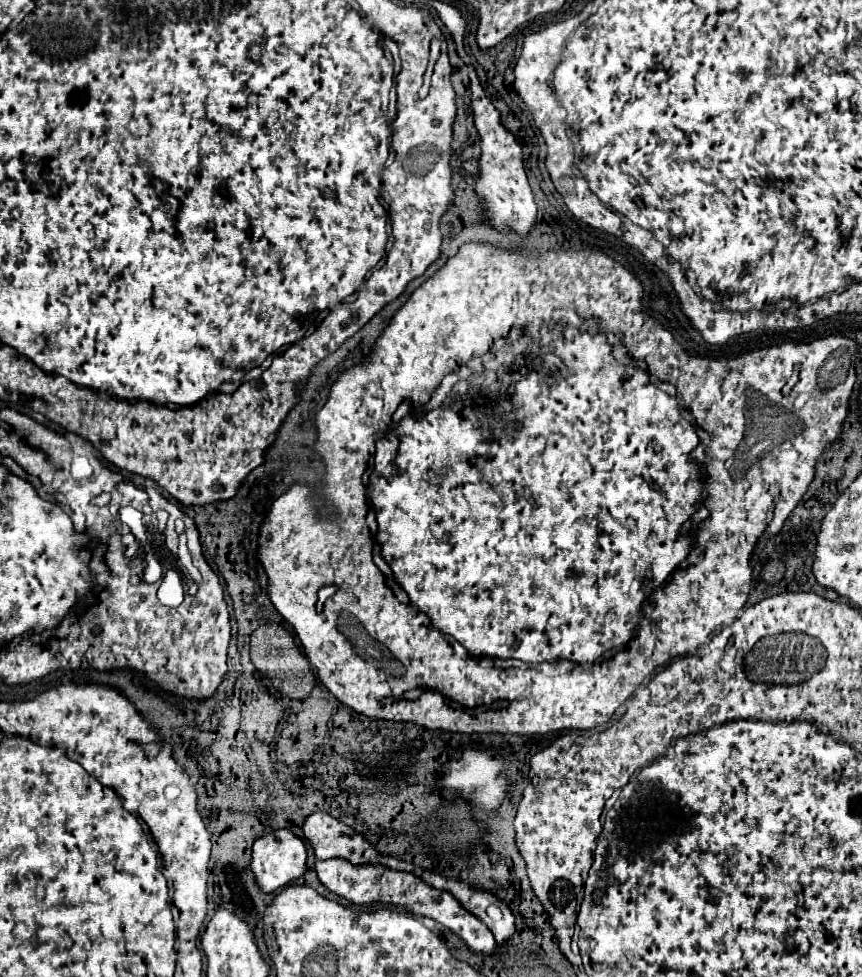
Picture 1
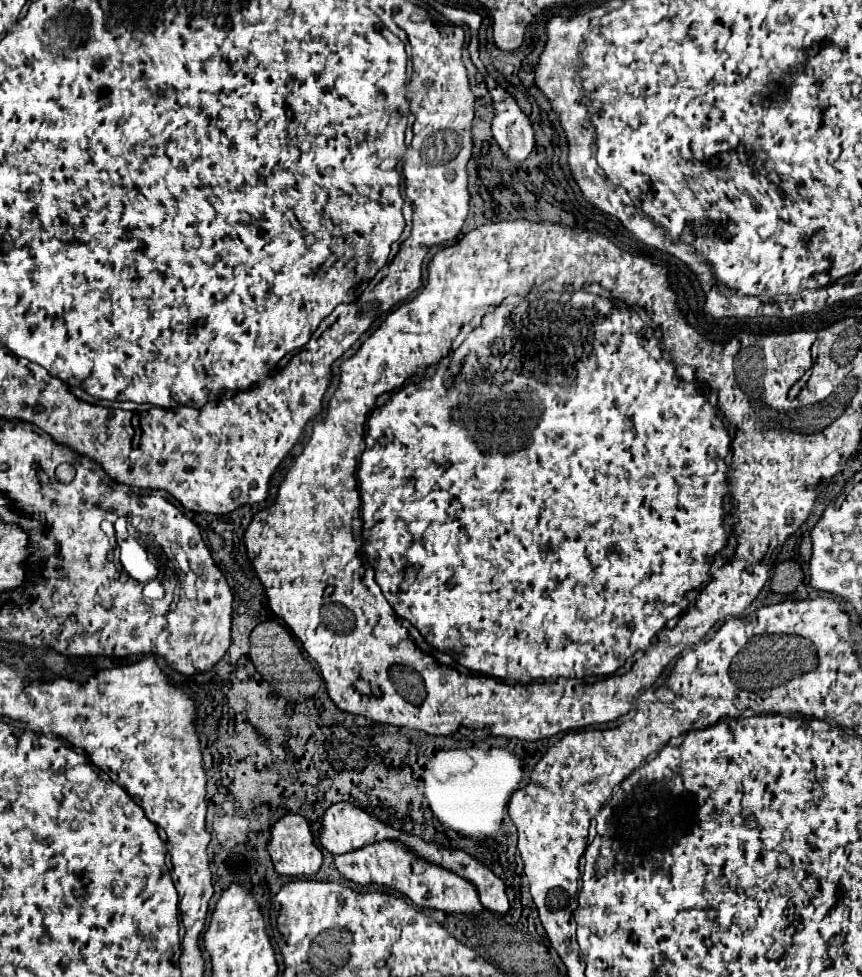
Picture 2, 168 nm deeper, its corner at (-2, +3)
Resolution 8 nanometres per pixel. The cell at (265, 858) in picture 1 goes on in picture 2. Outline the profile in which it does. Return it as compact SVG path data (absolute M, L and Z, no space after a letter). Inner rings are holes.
M284 815L274 827L272 827L272 837L268 843L268 853L272 857L274 869L280 875L288 875L288 877L310 877L314 875L320 867L322 867L322 853L314 843L314 835L312 835L312 827L310 821L302 815Z

